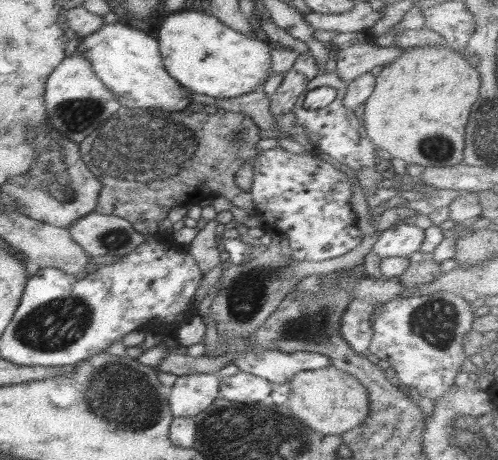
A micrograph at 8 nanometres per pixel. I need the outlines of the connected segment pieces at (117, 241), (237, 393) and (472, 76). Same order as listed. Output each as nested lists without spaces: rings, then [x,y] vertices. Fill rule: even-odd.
[[[96,212],[80,218],[68,231],[90,257],[124,257],[147,242],[128,220]]]
[[[238,372],[232,376],[219,379],[219,391],[222,398],[229,401],[257,403],[268,401],[272,383],[265,378]]]
[[[445,44],[436,45],[424,45],[424,46],[414,46],[402,49],[400,56],[390,62],[390,64],[384,65],[381,73],[375,77],[375,87],[372,94],[366,100],[366,105],[364,106],[364,116],[363,122],[365,123],[365,129],[368,138],[373,142],[380,152],[385,153],[390,158],[400,158],[404,160],[407,164],[420,164],[424,167],[429,166],[448,166],[460,164],[464,160],[464,130],[466,130],[466,122],[468,122],[468,116],[470,116],[470,110],[472,110],[472,104],[476,102],[478,98],[478,92],[480,92],[480,75],[479,72],[472,66],[468,64],[468,60],[462,56],[461,50],[452,50]]]

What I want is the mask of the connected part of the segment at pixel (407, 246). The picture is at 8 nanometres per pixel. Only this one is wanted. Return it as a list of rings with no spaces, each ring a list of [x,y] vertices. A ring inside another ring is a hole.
[[[397,222],[383,231],[373,252],[381,259],[396,256],[409,258],[411,254],[421,252],[424,240],[424,229]]]

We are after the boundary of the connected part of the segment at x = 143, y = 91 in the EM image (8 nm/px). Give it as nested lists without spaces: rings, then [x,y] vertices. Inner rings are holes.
[[[119,22],[103,24],[96,32],[82,37],[75,52],[88,58],[94,74],[104,82],[121,106],[184,111],[193,102],[190,92],[164,68],[158,40],[140,32],[140,29]]]

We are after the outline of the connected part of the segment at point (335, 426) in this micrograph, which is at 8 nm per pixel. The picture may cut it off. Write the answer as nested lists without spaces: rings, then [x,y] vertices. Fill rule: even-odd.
[[[332,364],[318,370],[302,370],[288,384],[292,392],[288,396],[287,407],[294,416],[317,433],[342,435],[362,424],[370,414],[368,389],[354,375]]]

